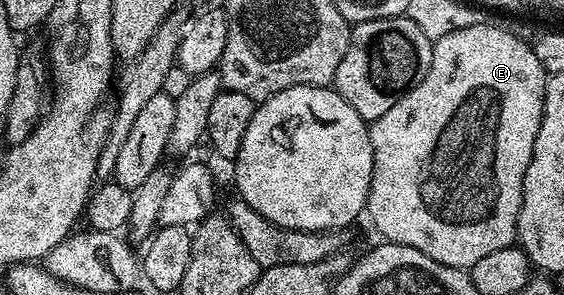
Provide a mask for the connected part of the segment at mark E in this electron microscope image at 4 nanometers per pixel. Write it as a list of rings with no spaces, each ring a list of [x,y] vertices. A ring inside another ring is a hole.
[[[495,22],[466,26],[454,30],[445,37],[438,38],[432,45],[430,70],[426,70],[426,78],[413,84],[412,89],[382,118],[371,121],[368,133],[370,146],[374,154],[372,167],[372,185],[368,191],[368,206],[366,216],[372,219],[372,224],[381,232],[385,241],[410,246],[414,250],[422,250],[426,258],[434,258],[434,262],[442,262],[442,266],[470,270],[481,258],[494,254],[494,250],[506,250],[517,243],[516,227],[518,214],[522,206],[522,190],[526,178],[526,166],[530,166],[530,158],[534,154],[534,140],[538,138],[538,128],[542,126],[544,110],[544,87],[548,85],[548,76],[542,62],[538,62],[538,54],[531,43],[519,40],[512,32],[499,28]]]

